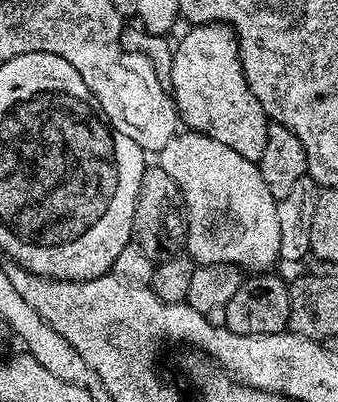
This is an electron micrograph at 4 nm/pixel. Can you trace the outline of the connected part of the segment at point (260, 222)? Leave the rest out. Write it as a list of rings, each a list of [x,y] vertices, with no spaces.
[[[182,130],[159,153],[159,166],[179,185],[185,198],[189,218],[189,232],[185,238],[184,250],[194,264],[230,263],[245,273],[265,273],[276,268],[279,253],[279,217],[277,200],[271,197],[261,176],[261,168],[247,157],[239,157],[235,149],[227,149],[220,141],[201,135],[198,131]]]

